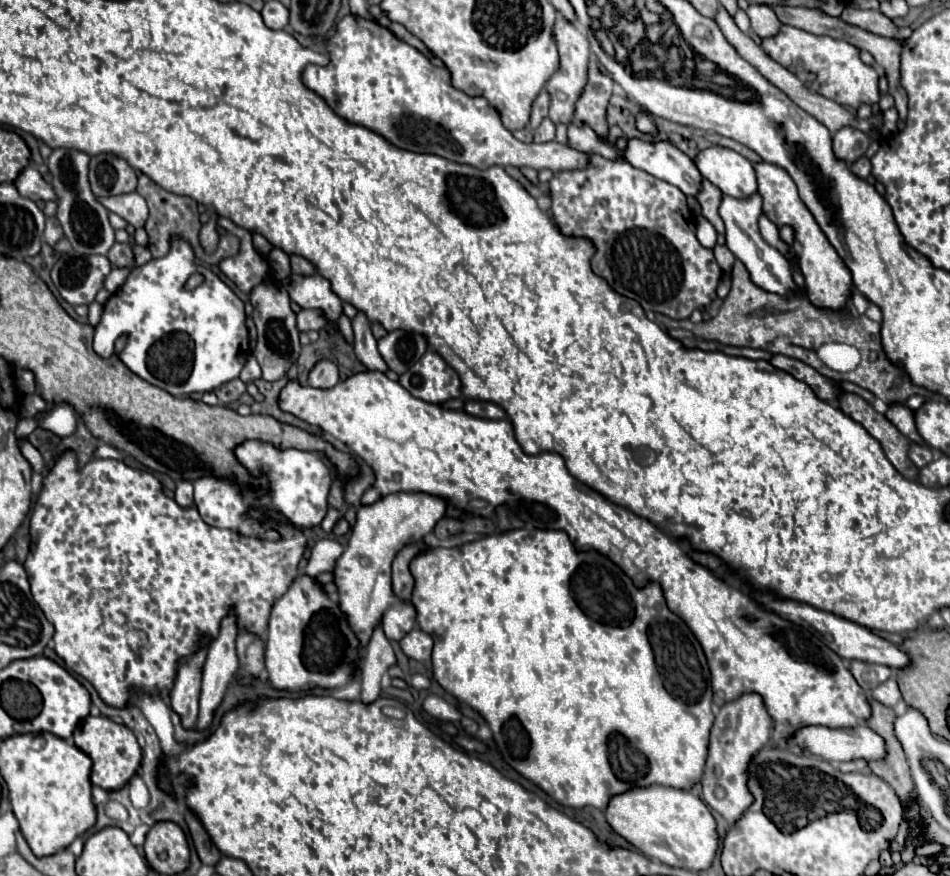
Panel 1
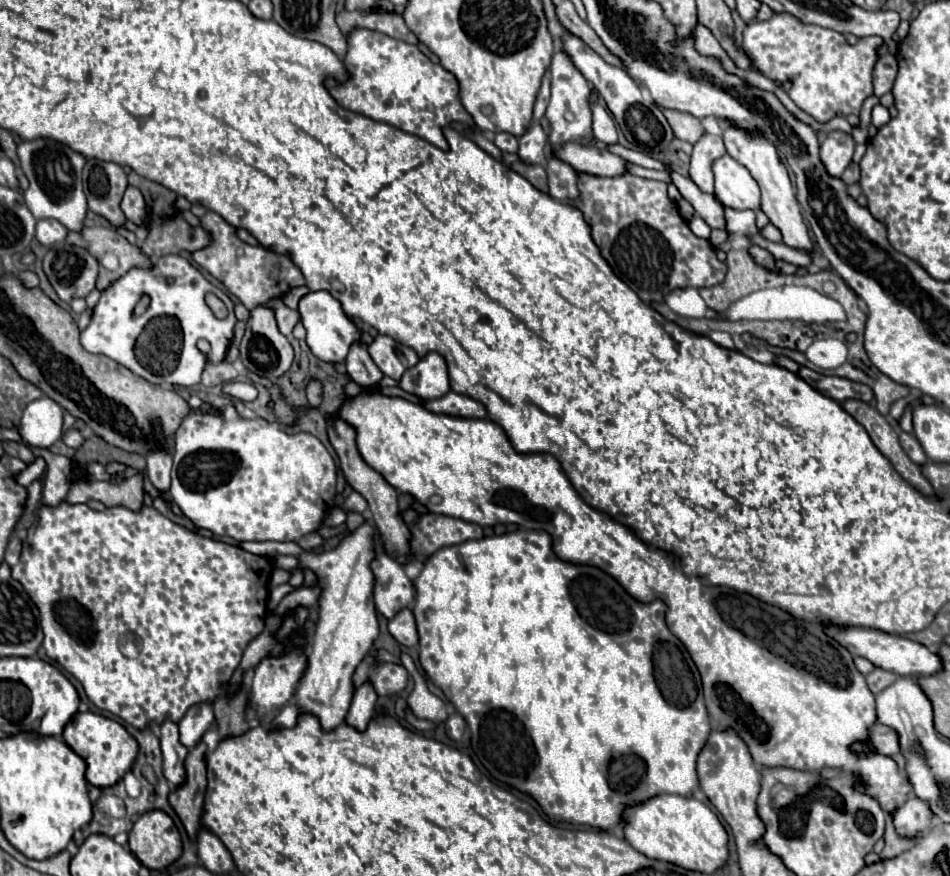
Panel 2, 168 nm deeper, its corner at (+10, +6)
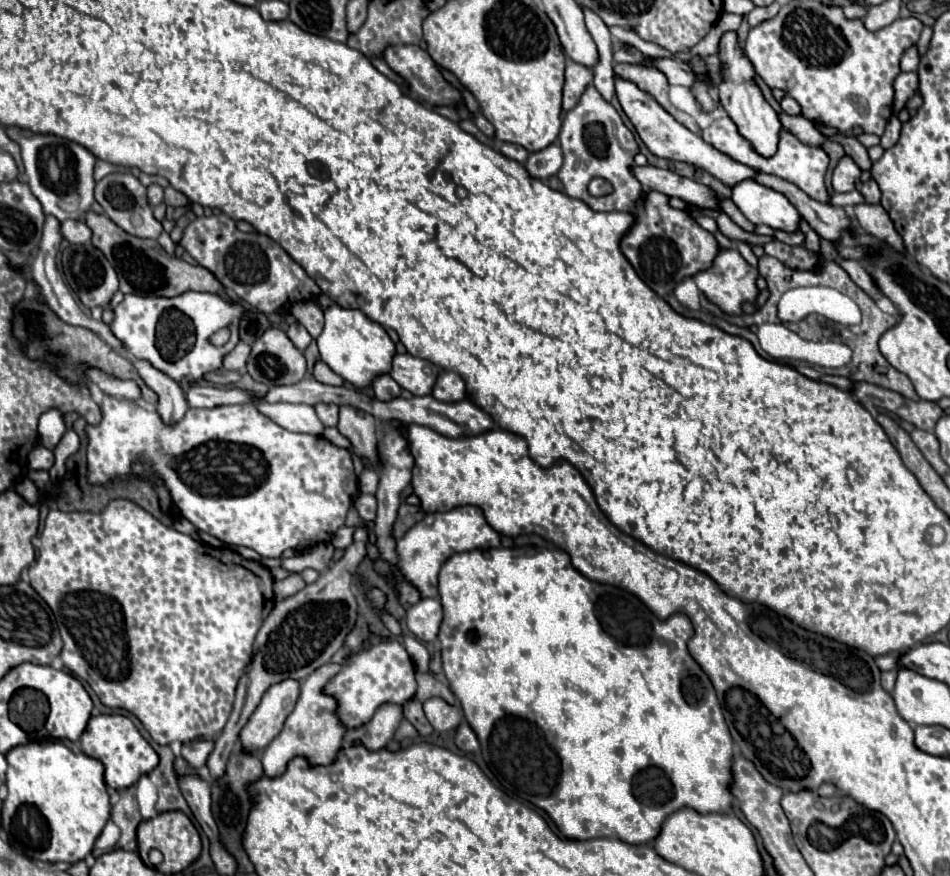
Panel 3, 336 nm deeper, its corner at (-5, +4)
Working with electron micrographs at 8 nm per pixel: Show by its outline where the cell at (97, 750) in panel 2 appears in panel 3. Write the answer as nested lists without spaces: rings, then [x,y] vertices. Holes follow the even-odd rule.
[[[99,714],[99,716],[89,718],[87,728],[81,736],[81,748],[87,756],[97,758],[105,766],[105,784],[115,788],[115,790],[129,788],[143,774],[149,774],[159,762],[157,752],[139,734],[135,724],[129,718],[119,714]]]

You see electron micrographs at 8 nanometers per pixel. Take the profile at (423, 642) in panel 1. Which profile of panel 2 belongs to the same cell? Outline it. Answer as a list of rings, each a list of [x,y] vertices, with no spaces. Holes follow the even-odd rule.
[[[410,608],[400,610],[388,624],[390,634],[402,644],[402,646],[416,646],[418,644],[418,632],[416,632],[416,620]]]

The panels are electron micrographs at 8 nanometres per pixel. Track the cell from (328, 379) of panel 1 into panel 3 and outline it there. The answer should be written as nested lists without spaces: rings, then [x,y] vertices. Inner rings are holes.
[[[319,402],[319,404],[315,404],[315,412],[317,412],[319,420],[321,420],[325,426],[337,426],[337,414],[339,414],[339,406],[337,406],[337,404]]]

